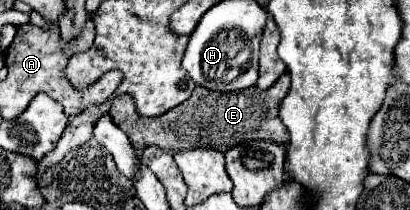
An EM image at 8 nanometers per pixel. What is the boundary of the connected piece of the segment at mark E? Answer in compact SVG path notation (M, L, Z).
M288 70L274 82L272 88L258 90L256 86L252 86L246 88L246 94L212 92L208 88L196 86L186 102L156 118L142 118L140 114L136 114L132 98L128 94L122 94L112 100L110 118L116 126L120 126L120 130L128 134L132 146L138 150L146 146L160 146L166 152L180 152L198 146L198 148L214 148L218 152L226 152L248 140L272 140L286 146L288 134L286 134L286 126L282 126L282 120L278 118L278 110L288 90L290 90Z

